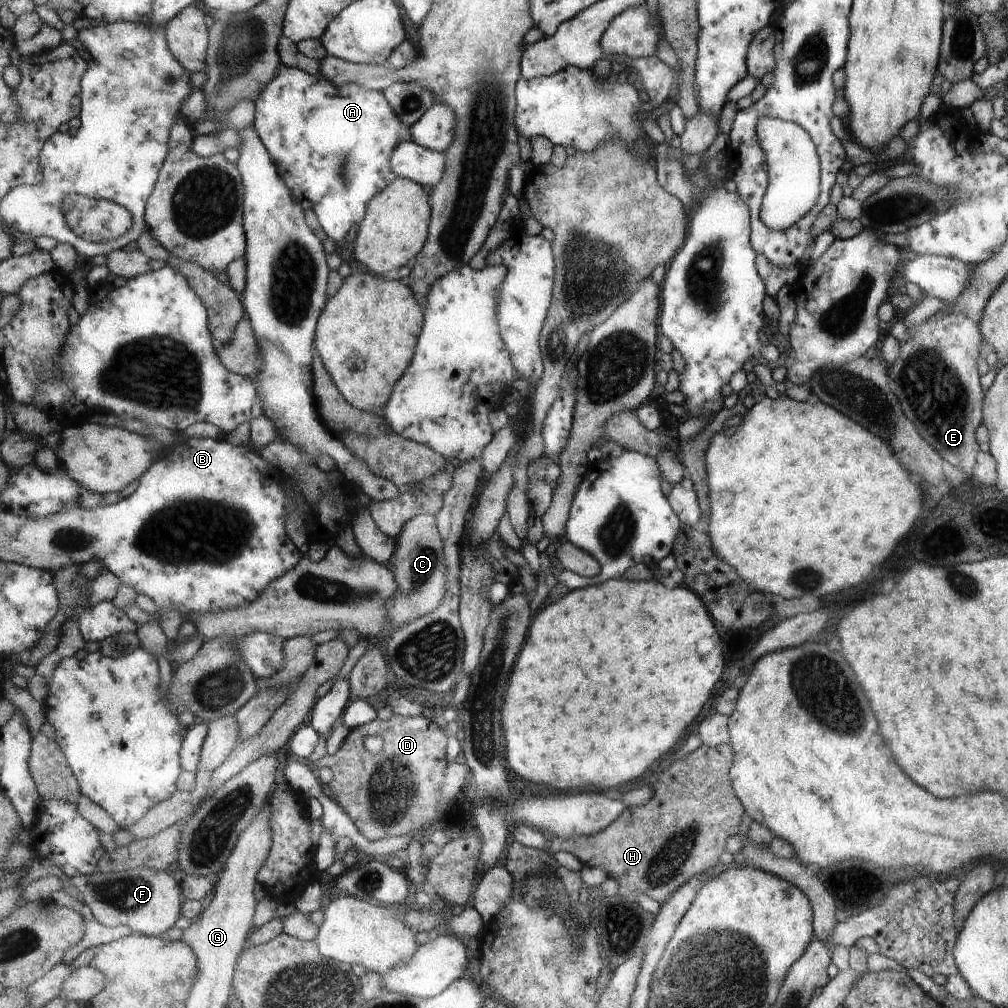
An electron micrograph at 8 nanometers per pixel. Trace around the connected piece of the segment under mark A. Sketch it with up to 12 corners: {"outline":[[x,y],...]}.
{"outline":[[287,66],[254,127],[333,242],[398,177],[384,91]]}

